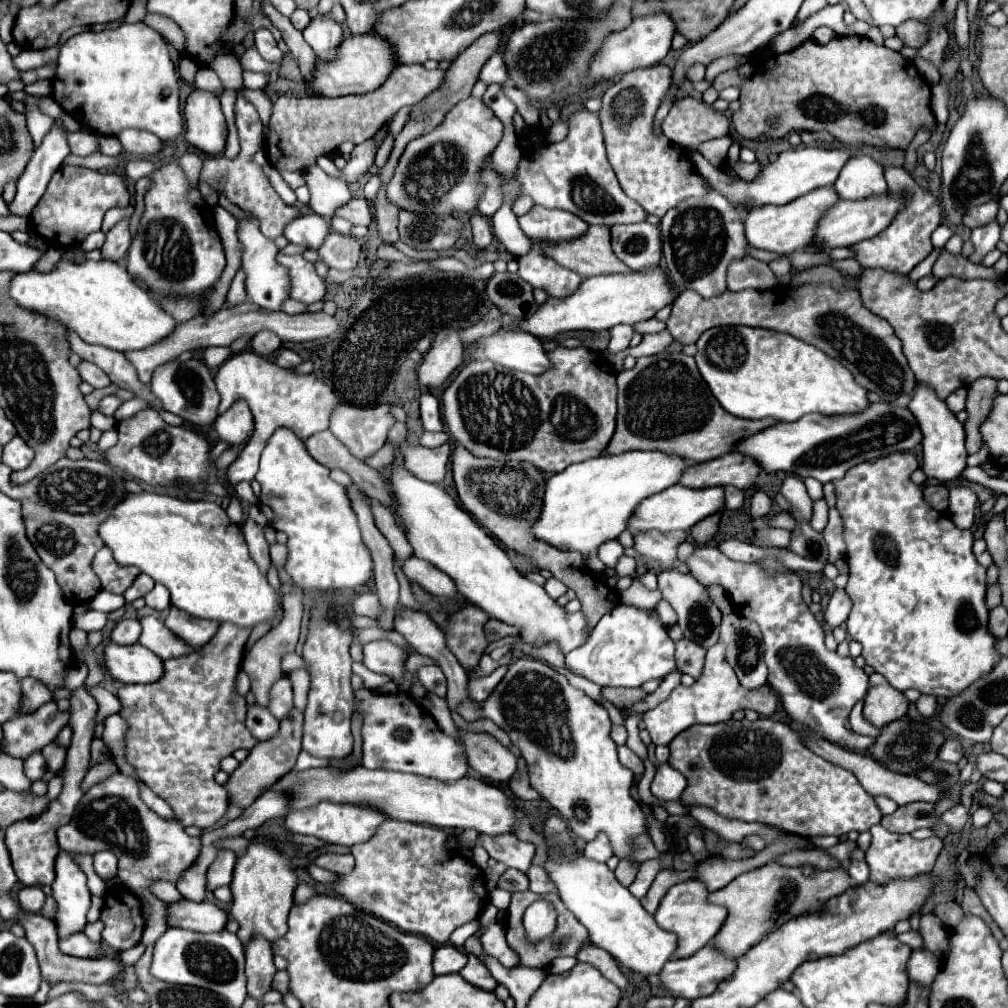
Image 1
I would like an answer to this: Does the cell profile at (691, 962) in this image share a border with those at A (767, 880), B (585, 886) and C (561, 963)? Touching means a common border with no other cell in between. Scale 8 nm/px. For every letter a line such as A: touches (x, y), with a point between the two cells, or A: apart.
A: touches (722, 951)
B: touches (664, 965)
C: apart

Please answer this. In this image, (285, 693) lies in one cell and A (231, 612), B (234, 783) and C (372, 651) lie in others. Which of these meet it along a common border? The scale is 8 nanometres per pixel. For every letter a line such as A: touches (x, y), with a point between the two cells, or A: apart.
A: apart
B: touches (287, 714)
C: apart

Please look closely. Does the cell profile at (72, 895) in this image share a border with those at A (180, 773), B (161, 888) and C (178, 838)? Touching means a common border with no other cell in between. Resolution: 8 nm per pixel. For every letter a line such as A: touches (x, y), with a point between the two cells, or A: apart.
A: apart
B: apart
C: touches (67, 851)

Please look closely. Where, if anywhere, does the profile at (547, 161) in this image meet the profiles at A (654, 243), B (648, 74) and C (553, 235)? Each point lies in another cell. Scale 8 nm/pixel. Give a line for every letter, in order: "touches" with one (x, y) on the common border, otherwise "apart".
A: touches (628, 223)
B: touches (614, 169)
C: touches (564, 210)

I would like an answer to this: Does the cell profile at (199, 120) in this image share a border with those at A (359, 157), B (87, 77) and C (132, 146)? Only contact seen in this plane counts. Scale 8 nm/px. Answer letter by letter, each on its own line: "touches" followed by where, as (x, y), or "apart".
A: apart
B: touches (183, 121)
C: apart

